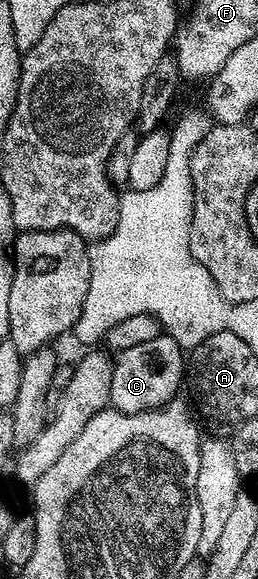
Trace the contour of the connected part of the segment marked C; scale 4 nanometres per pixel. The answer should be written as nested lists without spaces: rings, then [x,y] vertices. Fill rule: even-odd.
[[[162,333],[155,340],[118,352],[114,360],[110,406],[121,413],[141,413],[166,407],[185,383],[185,351],[171,336]]]

